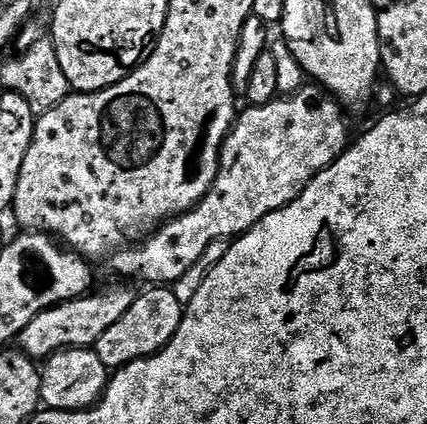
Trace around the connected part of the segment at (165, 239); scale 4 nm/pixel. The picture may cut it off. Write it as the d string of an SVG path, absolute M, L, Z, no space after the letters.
M308 84L295 94L278 96L273 102L261 106L248 106L237 117L224 149L220 152L220 175L210 193L192 210L177 214L163 223L155 234L143 239L139 244L128 244L111 255L112 266L120 274L137 274L144 284L174 284L210 248L210 244L235 240L245 234L254 224L258 224L270 212L288 206L306 189L327 166L343 156L350 145L348 122L344 119L345 107L327 90L316 84Z

